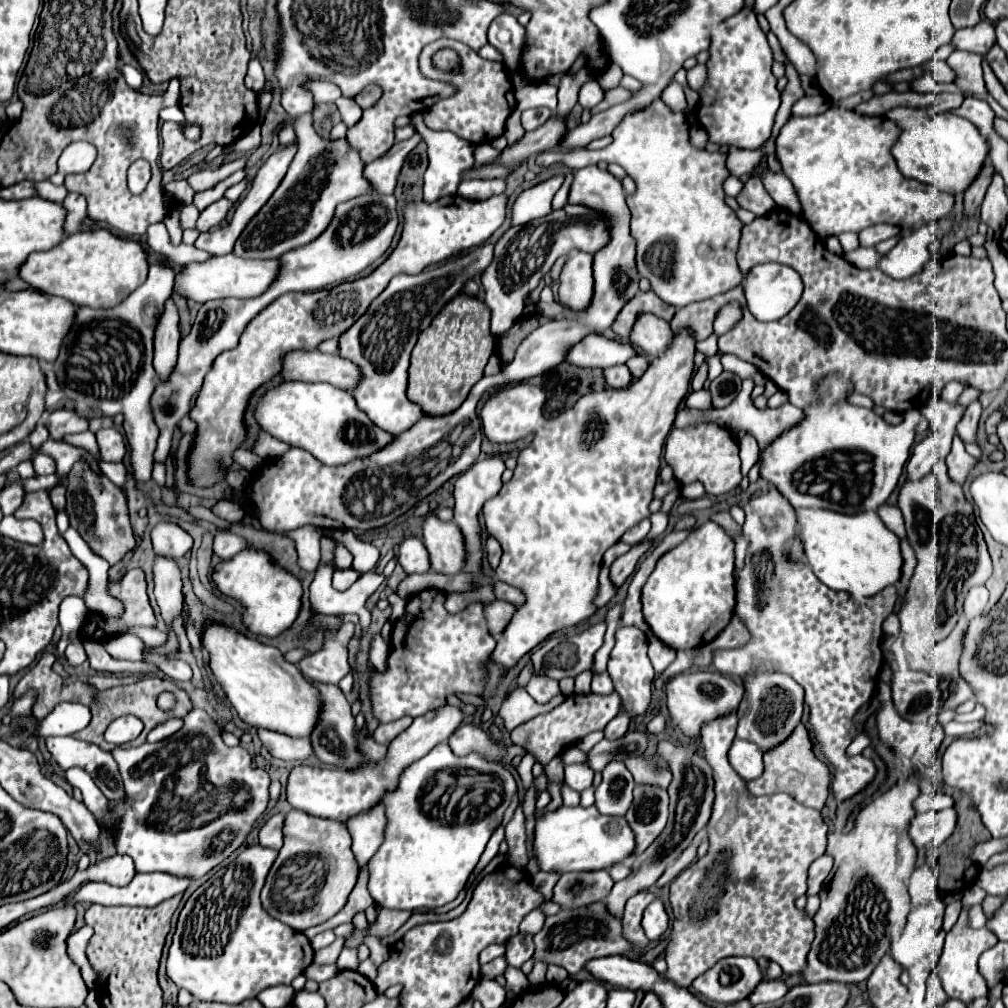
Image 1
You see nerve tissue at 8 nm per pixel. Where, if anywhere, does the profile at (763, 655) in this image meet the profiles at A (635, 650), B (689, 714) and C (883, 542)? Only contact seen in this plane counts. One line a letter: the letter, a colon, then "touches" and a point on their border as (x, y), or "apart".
A: apart
B: touches (726, 674)
C: touches (842, 590)

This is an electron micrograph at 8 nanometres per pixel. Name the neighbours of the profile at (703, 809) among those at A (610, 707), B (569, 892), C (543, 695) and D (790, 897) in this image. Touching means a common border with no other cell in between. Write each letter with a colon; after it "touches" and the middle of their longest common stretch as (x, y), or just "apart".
A: apart
B: touches (609, 892)
C: apart
D: touches (713, 788)

